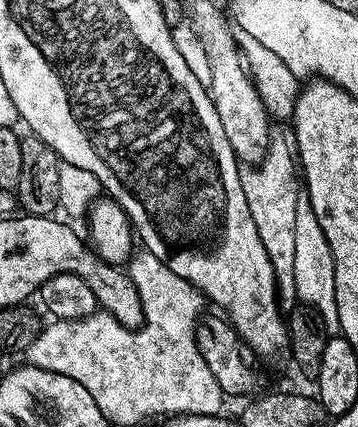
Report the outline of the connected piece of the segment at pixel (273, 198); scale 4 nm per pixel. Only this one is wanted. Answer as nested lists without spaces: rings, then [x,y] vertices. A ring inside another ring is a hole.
[[[274,134],[270,140],[269,162],[271,169],[245,167],[241,170],[240,183],[244,197],[251,209],[252,220],[264,241],[264,248],[271,257],[273,271],[278,282],[278,300],[282,310],[289,311],[298,302],[295,289],[295,218],[301,181],[297,161],[288,136]]]

